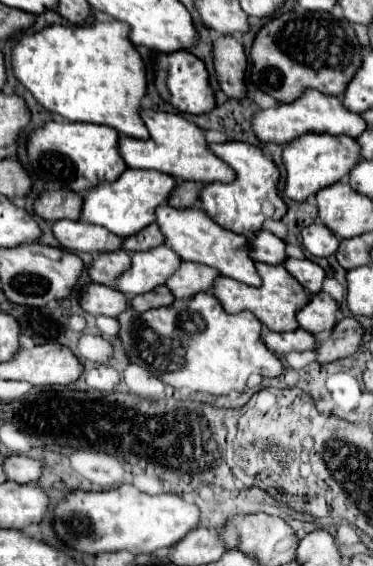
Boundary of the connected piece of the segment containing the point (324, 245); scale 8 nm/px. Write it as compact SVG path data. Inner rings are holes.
M313 223L301 231L301 241L303 241L305 249L317 257L329 257L339 247L339 239L333 235L333 231L329 231L329 227L317 225L317 223Z

